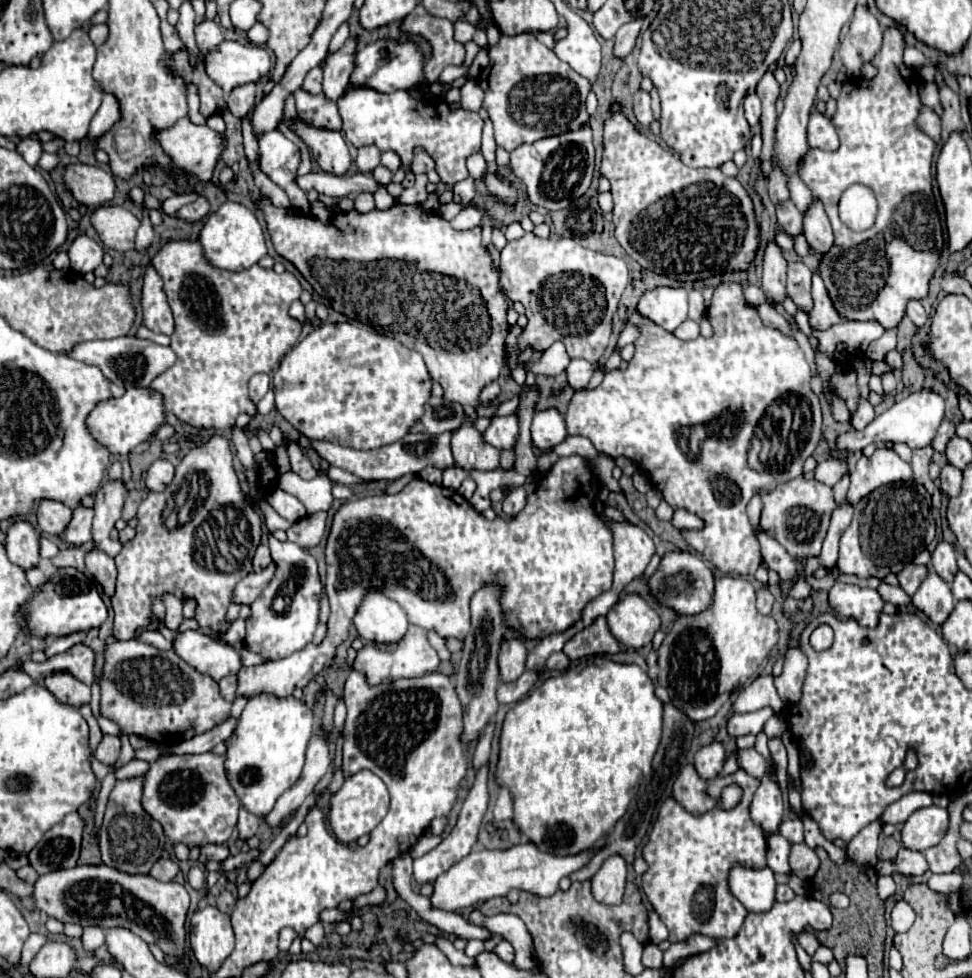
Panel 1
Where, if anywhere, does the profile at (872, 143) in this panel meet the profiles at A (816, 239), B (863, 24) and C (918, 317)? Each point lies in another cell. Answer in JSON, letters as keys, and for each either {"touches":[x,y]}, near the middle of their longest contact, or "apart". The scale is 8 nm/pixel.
{"A":{"touches":[831,225]},"B":{"touches":[880,47]},"C":{"touches":[908,301]}}

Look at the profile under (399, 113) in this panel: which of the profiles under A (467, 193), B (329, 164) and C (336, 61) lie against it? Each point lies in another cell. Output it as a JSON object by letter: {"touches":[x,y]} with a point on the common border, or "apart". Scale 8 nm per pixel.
{"A":{"touches":[461,180]},"B":{"touches":[344,138]},"C":{"touches":[342,93]}}

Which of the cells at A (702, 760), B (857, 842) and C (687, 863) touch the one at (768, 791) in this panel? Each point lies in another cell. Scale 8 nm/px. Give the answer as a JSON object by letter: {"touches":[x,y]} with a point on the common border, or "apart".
{"A":"apart","B":"apart","C":{"touches":[749,811]}}

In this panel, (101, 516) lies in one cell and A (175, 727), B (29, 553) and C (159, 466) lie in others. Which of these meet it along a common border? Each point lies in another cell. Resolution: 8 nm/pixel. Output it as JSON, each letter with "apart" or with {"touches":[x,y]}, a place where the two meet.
{"A":"apart","B":"apart","C":"apart"}

